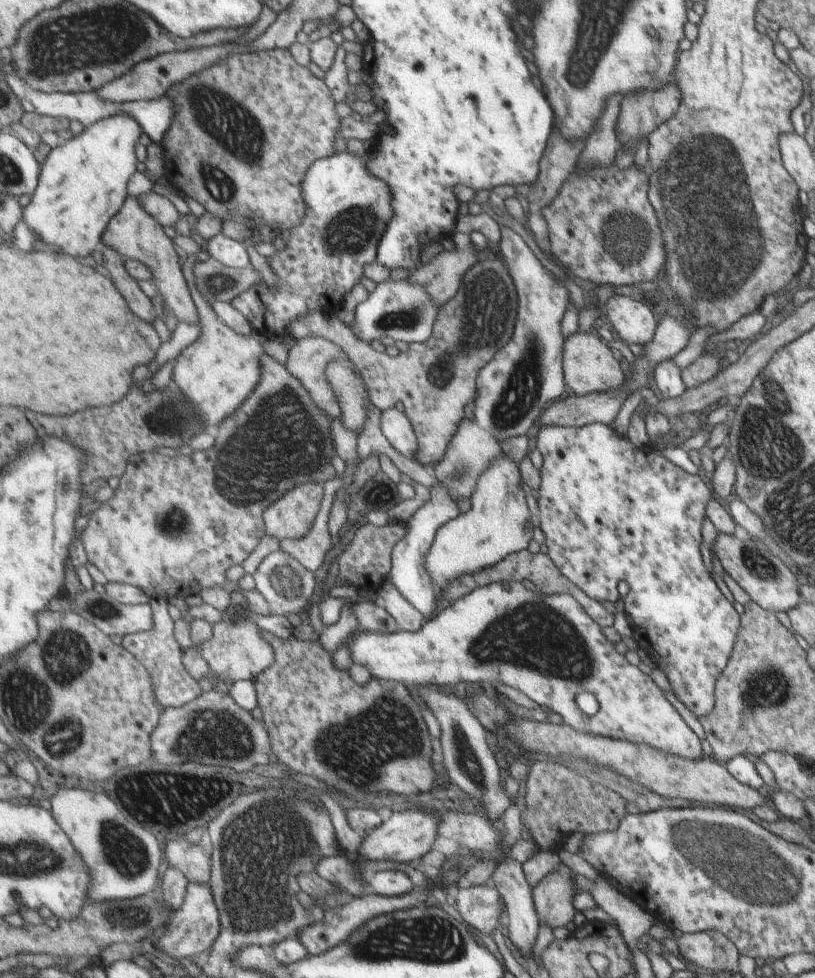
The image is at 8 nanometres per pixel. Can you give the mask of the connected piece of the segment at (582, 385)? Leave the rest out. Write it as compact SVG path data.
M575 332L563 341L563 374L567 388L576 395L583 396L591 393L607 393L619 391L624 382L619 364L607 350L607 346L591 336L590 333Z

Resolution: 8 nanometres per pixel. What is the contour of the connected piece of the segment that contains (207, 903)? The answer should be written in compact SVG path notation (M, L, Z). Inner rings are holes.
M191 883L187 889L183 906L175 911L171 922L167 924L164 934L161 935L155 947L173 959L203 954L211 949L215 940L219 938L220 928L220 912L211 886L208 883Z

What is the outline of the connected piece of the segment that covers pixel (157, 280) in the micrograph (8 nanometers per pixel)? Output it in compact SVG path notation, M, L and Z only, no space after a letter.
M128 195L122 209L110 222L102 240L107 247L116 250L123 258L145 263L150 268L154 274L152 284L157 288L159 299L166 304L166 315L181 323L199 323L199 312L193 302L187 280L181 272L182 264L174 242L163 232L163 227L155 218L143 208L138 197Z

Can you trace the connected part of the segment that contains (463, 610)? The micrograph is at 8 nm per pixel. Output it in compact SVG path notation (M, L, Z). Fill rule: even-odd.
M491 582L487 586L479 586L475 590L471 590L469 594L463 594L462 598L457 598L453 603L443 605L439 608L437 616L427 620L423 626L417 630L417 632L405 632L398 630L396 633L380 634L377 632L362 631L357 636L349 636L344 642L349 644L351 648L351 664L355 666L363 666L367 672L368 678L379 678L389 680L393 682L402 683L403 686L407 686L407 690L417 688L417 686L443 686L454 685L458 682L465 682L470 684L476 684L479 688L485 688L481 686L481 682L489 682L493 684L493 688L503 684L513 689L513 682L515 682L515 688L517 691L524 694L527 698L535 702L539 707L545 706L549 711L558 714L563 719L564 725L567 725L575 731L579 731L585 734L593 734L593 736L605 736L605 738L617 738L619 740L627 740L627 742L633 742L635 744L643 744L654 747L661 750L666 754L674 756L681 756L681 758L687 758L688 760L700 760L701 746L699 746L699 740L697 736L689 730L689 726L681 720L681 716L675 712L675 708L663 698L661 690L649 680L649 676L643 676L639 674L639 670L631 664L625 662L625 657L622 654L613 650L611 642L603 638L601 630L599 630L599 624L595 623L590 615L587 614L582 608L582 604L577 599L571 598L569 594L548 594L542 592L537 594L531 592L521 584L521 582ZM582 691L592 694L598 704L598 709L595 714L587 715L579 710L575 703L576 695Z

